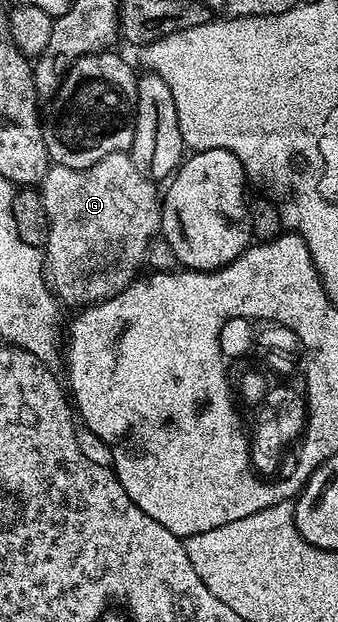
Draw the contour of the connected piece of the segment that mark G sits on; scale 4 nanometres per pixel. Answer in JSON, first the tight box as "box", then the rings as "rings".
{"box":[39,153,162,309],"rings":[[[121,153],[111,155],[102,161],[95,163],[92,167],[86,169],[70,169],[59,165],[49,166],[42,186],[39,188],[42,201],[46,205],[48,214],[48,246],[46,248],[46,258],[44,261],[44,278],[48,281],[48,289],[61,304],[75,309],[91,307],[93,303],[102,303],[106,299],[114,298],[118,293],[122,293],[131,283],[137,282],[138,274],[136,270],[145,266],[148,257],[148,248],[152,241],[161,234],[162,231],[162,199],[156,195],[157,184],[145,172],[137,169],[132,160],[131,154]]]}

